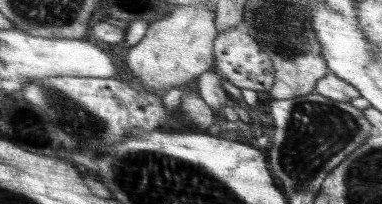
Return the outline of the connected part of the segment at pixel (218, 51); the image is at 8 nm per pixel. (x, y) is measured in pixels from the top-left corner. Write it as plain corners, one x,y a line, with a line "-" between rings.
232,28
219,32
213,44
214,69
238,88
248,88
256,92
268,92
274,84
274,66
270,57
260,50
260,46
252,36

